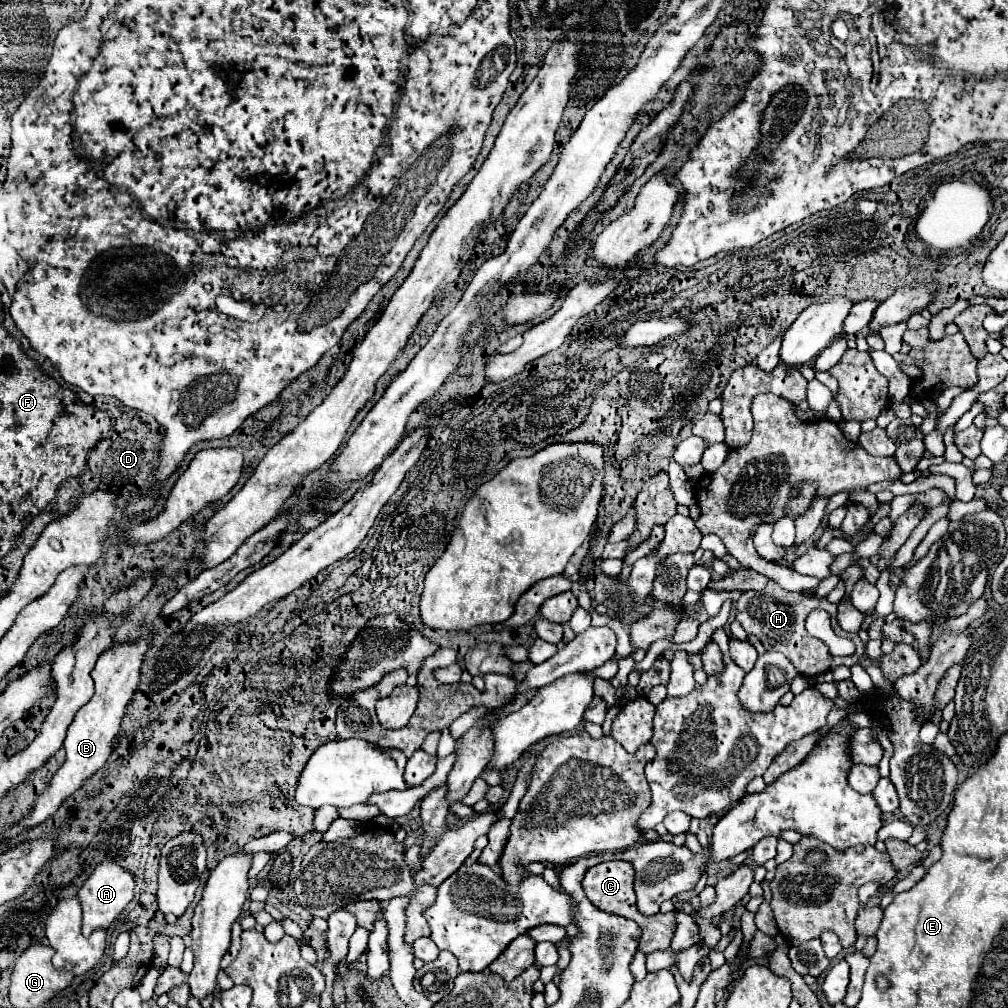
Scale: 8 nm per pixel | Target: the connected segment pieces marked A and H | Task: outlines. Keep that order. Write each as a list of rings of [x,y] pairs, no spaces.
[[[102,862],[98,868],[92,872],[92,876],[84,882],[84,886],[78,892],[84,920],[82,920],[82,934],[90,936],[98,928],[108,928],[118,914],[132,902],[134,898],[134,880],[132,874],[120,868],[116,862]]]
[[[768,582],[768,586],[760,592],[754,592],[754,590],[748,590],[742,594],[742,598],[736,602],[736,620],[742,624],[742,628],[750,634],[750,636],[756,636],[760,638],[760,642],[764,644],[766,650],[774,650],[774,652],[782,652],[790,662],[792,666],[798,670],[800,676],[806,676],[806,678],[814,678],[822,672],[828,672],[828,670],[834,670],[836,666],[844,664],[844,666],[854,666],[858,662],[858,658],[864,654],[864,644],[862,640],[858,638],[858,634],[846,634],[844,638],[850,638],[854,644],[856,644],[856,652],[852,656],[846,656],[846,658],[840,658],[840,656],[832,656],[828,652],[828,646],[822,644],[820,640],[816,640],[814,636],[810,636],[804,628],[804,620],[806,616],[814,610],[814,608],[824,608],[830,618],[832,618],[832,630],[838,634],[838,636],[844,636],[846,632],[838,626],[836,622],[836,604],[830,604],[826,598],[804,598],[800,592],[786,592],[782,590],[776,582]]]

